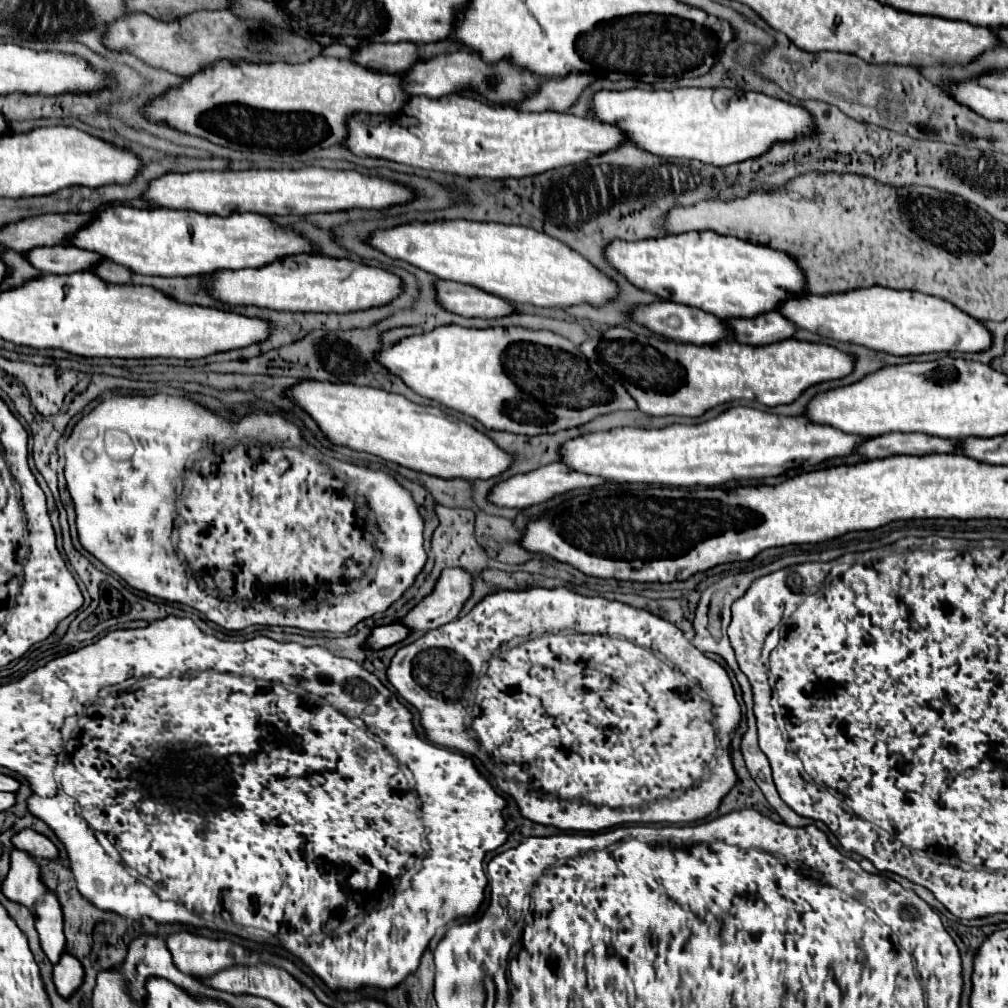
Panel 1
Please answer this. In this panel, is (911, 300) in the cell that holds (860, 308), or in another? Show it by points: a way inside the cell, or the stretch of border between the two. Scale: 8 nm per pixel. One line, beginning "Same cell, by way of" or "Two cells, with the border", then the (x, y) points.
Same cell, by way of (885, 311)

